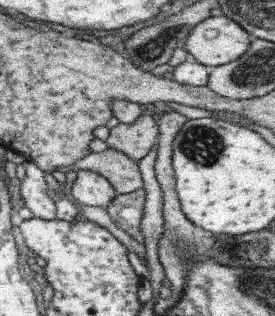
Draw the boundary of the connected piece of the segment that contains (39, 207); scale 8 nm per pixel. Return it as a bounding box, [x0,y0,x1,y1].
[19,159,55,219]

